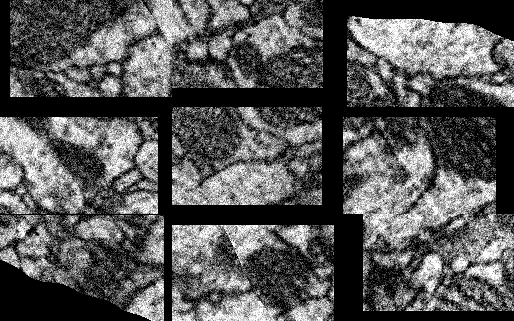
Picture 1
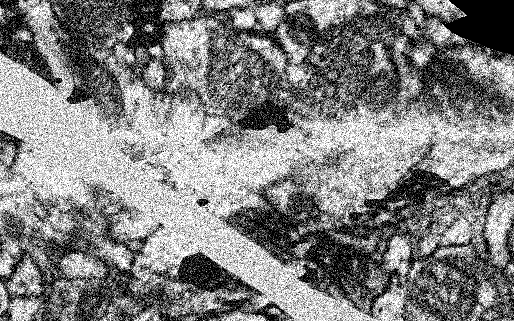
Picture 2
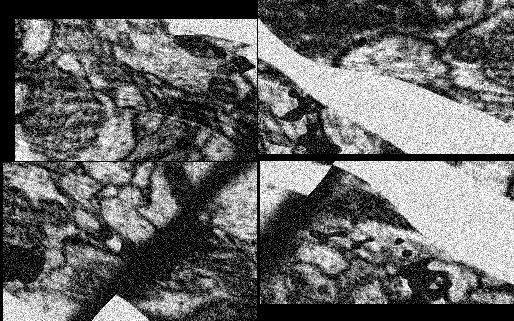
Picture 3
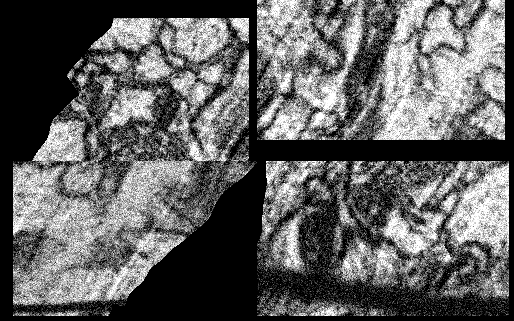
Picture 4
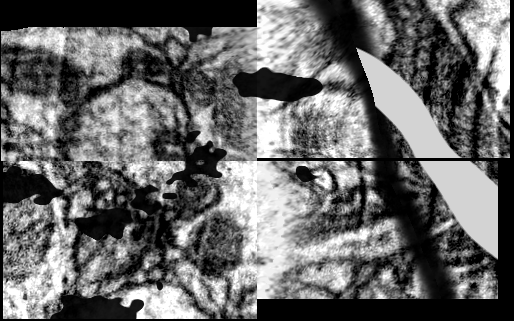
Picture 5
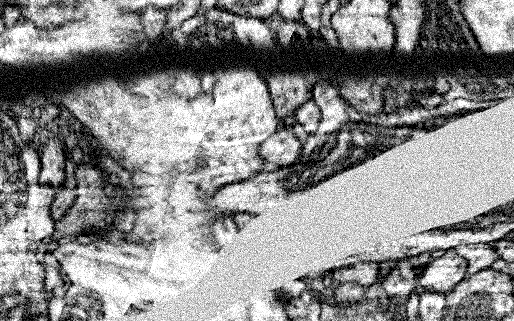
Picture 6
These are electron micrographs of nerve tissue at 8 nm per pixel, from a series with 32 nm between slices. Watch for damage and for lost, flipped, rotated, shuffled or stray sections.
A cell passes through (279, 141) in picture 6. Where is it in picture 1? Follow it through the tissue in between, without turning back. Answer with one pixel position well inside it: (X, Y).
(141, 205)

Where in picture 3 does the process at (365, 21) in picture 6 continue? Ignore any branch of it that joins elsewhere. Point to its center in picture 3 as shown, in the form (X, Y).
(122, 216)

